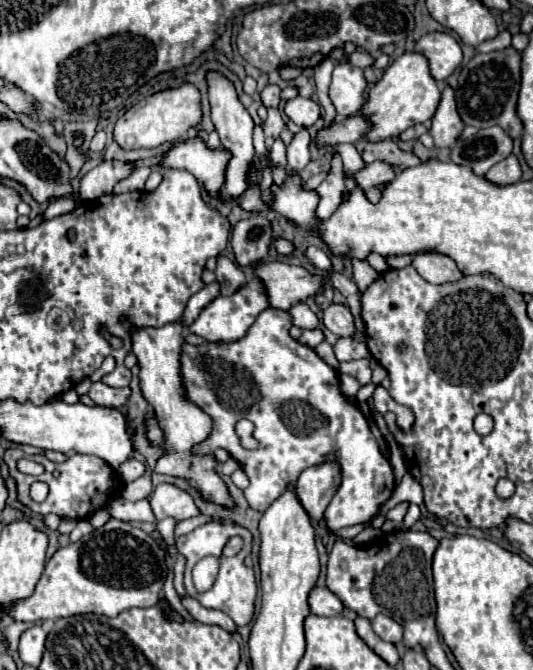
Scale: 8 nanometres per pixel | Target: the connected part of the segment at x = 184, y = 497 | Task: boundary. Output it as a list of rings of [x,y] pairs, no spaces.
[[[172,484],[156,486],[156,490],[150,494],[150,506],[158,520],[174,518],[176,522],[180,522],[200,514],[192,496]]]

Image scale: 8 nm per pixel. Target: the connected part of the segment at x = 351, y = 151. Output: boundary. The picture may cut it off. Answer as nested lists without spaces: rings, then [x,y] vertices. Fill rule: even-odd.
[[[338,144],[338,146],[334,146],[334,150],[340,152],[342,162],[344,162],[344,174],[346,174],[346,198],[344,200],[348,200],[348,194],[352,194],[352,190],[356,190],[356,186],[358,186],[354,174],[360,172],[366,164],[360,158],[360,152],[356,150],[354,144]]]

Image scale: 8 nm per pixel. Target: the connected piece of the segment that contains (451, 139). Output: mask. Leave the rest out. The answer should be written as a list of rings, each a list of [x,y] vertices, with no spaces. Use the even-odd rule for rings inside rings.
[[[446,84],[444,90],[442,90],[442,100],[438,104],[436,114],[432,116],[432,126],[430,126],[434,146],[450,148],[456,142],[462,128],[464,128],[464,124],[462,124],[462,120],[458,116],[458,110],[456,110],[454,90]]]

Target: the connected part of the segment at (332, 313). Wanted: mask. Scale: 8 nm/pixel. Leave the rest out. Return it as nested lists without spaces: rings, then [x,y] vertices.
[[[330,304],[324,310],[324,326],[336,336],[352,336],[356,332],[354,314],[344,304]]]

